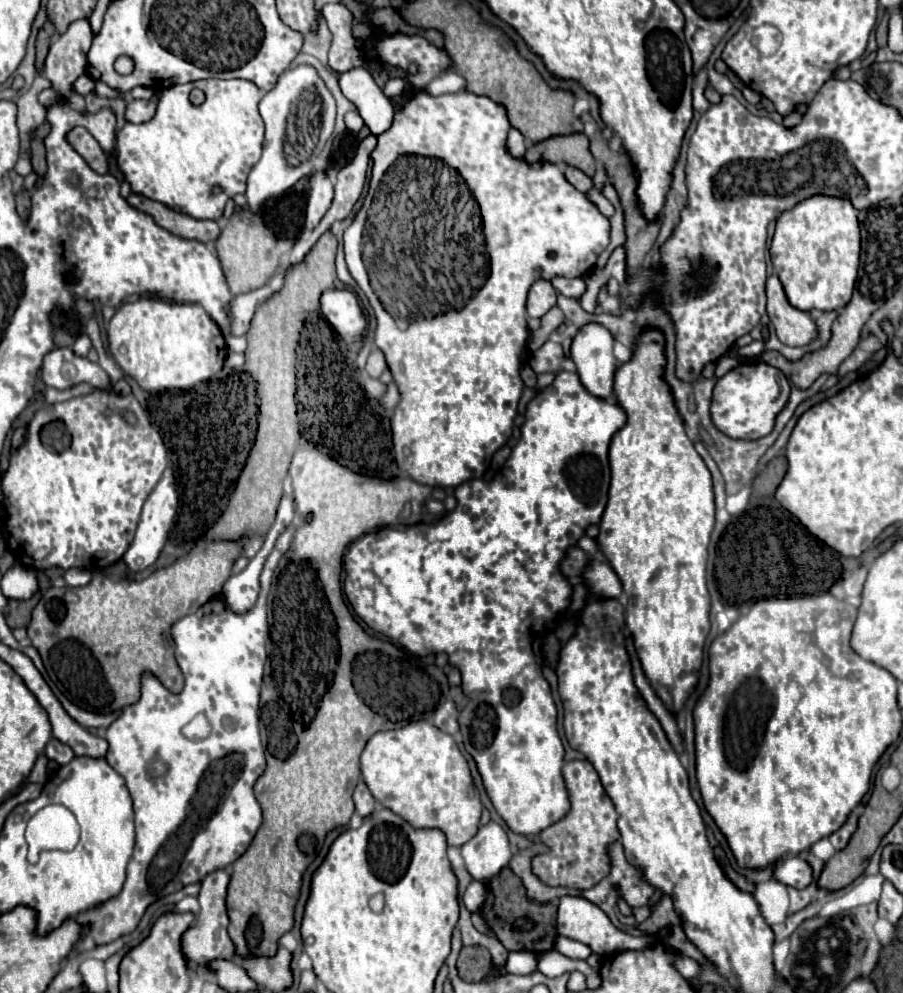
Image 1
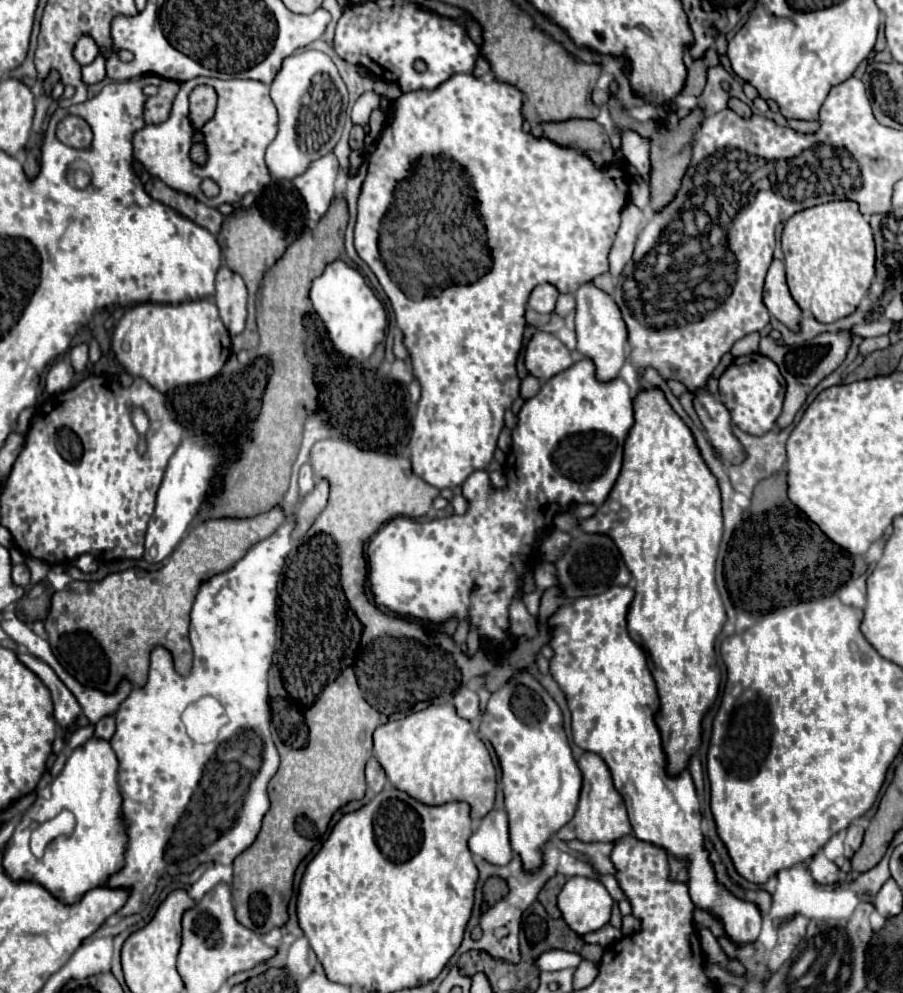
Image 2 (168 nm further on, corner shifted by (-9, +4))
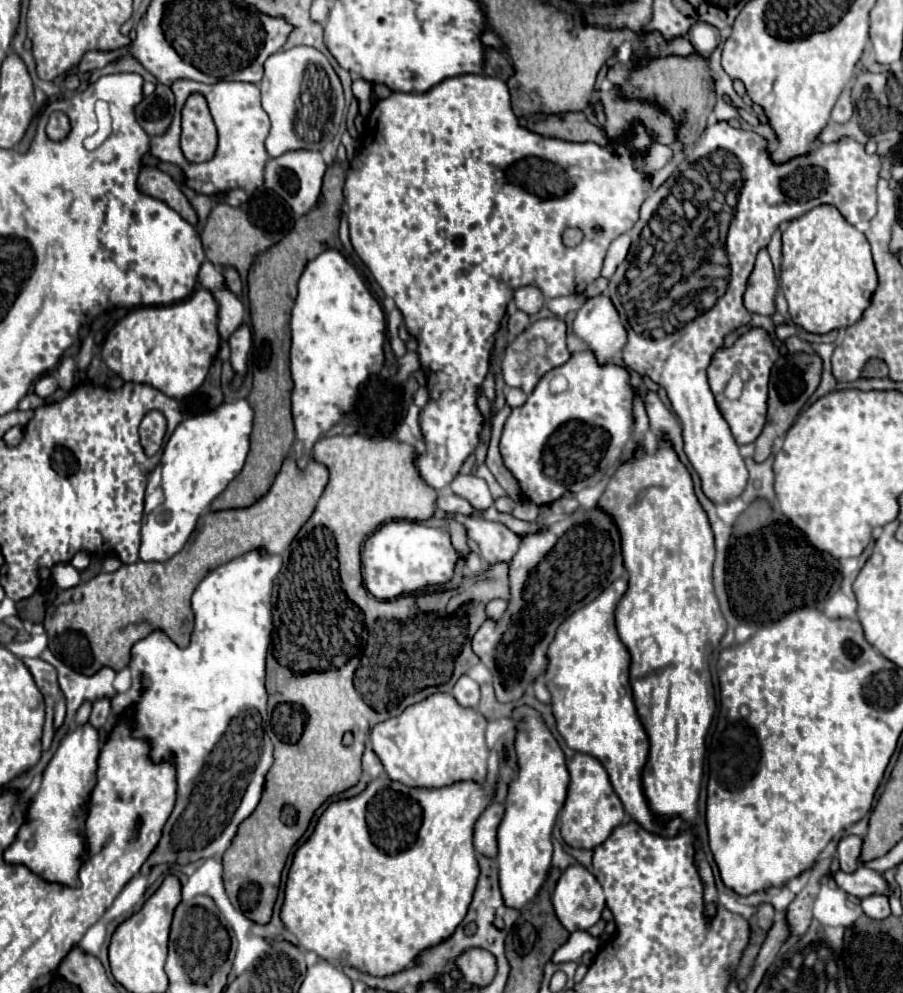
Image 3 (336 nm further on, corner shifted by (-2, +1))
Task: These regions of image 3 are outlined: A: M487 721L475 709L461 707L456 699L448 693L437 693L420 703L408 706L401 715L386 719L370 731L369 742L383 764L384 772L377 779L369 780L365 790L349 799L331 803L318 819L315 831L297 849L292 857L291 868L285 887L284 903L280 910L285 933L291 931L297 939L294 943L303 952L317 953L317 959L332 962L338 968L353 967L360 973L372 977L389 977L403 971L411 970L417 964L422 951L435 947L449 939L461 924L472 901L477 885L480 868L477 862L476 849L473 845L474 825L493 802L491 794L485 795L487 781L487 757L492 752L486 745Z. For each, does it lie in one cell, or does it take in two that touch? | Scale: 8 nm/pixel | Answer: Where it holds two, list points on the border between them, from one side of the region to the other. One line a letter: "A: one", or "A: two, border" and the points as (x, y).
A: two, border (385, 771), (391, 779), (408, 786), (439, 788), (461, 780), (470, 780), (485, 785)

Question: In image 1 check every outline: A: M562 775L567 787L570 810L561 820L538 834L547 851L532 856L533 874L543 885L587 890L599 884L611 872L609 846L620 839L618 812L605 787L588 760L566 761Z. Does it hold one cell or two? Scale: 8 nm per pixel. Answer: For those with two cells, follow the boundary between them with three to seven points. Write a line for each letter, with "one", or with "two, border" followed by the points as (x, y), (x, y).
A: one

